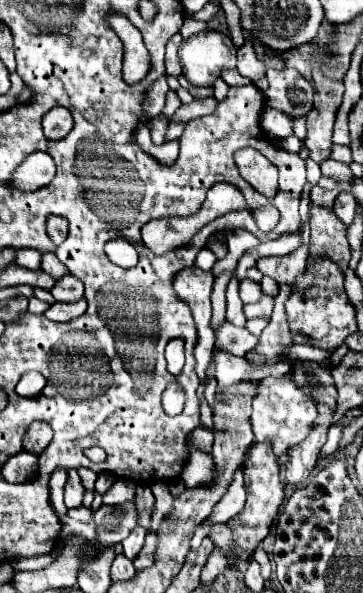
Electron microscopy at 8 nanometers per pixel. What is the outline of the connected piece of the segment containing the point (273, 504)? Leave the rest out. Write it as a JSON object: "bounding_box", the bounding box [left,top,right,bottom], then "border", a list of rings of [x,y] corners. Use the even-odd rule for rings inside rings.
{"bounding_box":[209,441,285,561],"border":[[[267,441],[251,443],[247,459],[243,463],[243,477],[245,477],[245,489],[247,489],[245,507],[231,521],[221,523],[217,527],[211,527],[211,533],[209,533],[211,541],[215,545],[219,545],[221,549],[225,549],[227,553],[231,553],[235,559],[247,561],[249,555],[253,553],[253,549],[269,533],[269,527],[273,525],[273,519],[275,519],[275,515],[279,511],[279,505],[281,505],[283,497],[285,497],[279,473],[281,473],[279,471],[279,461],[277,461],[277,457],[275,457],[275,453],[271,449],[271,443],[267,443]]]}

